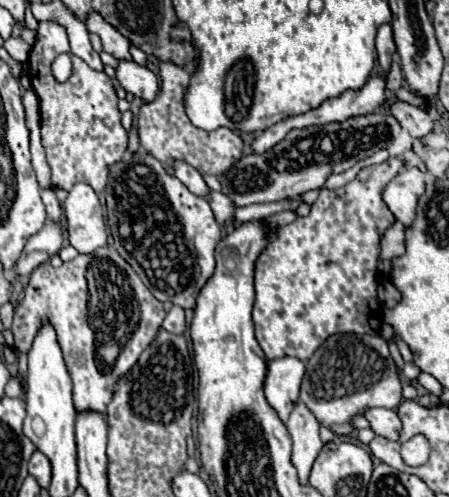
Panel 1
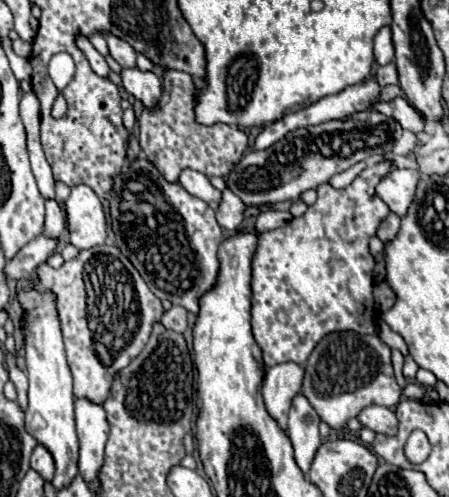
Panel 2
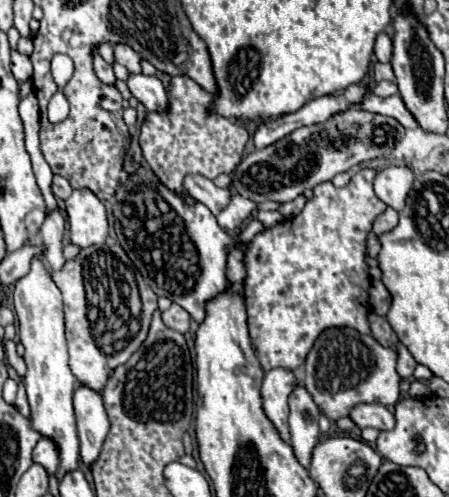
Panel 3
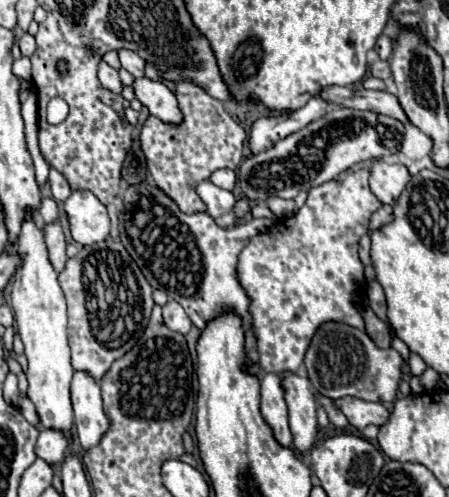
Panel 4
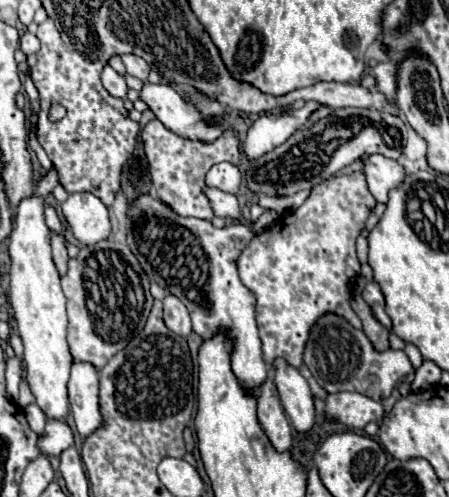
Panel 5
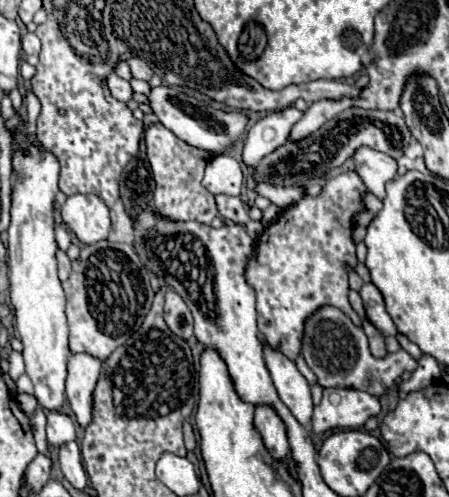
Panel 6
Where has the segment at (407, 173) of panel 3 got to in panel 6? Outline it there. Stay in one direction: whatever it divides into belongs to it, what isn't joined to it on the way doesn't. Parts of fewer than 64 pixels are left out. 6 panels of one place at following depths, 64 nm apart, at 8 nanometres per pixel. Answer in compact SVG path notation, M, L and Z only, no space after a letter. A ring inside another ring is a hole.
M360 148L354 156L354 162L356 162L356 172L364 180L366 188L378 200L384 200L386 182L390 182L398 176L396 160L382 152L376 152L372 148Z

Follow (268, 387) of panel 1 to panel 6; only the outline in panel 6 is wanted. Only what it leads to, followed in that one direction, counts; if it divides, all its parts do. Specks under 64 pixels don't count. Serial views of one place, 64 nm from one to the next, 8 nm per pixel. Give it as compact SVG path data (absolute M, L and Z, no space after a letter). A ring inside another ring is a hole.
M258 404L256 406L256 416L254 416L254 426L262 434L264 444L270 450L272 458L284 460L290 452L290 444L288 444L286 424L276 414L276 410L268 404Z

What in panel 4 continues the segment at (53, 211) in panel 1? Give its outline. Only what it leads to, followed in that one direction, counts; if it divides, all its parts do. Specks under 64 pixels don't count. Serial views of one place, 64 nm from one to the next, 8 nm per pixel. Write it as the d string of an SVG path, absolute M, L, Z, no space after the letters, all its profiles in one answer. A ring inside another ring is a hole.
M56 220L56 222L44 224L42 230L44 230L44 242L46 242L46 248L48 248L50 264L54 266L56 272L60 272L66 264L66 238L64 238L62 226Z

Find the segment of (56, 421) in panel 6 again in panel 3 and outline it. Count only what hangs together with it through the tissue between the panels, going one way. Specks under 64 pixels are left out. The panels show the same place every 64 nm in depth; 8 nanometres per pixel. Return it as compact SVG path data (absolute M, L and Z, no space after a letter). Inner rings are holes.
M40 438L36 448L34 448L34 454L32 454L32 460L36 464L40 464L48 476L52 476L58 468L58 456L56 456L56 444L52 444L52 440L44 440Z

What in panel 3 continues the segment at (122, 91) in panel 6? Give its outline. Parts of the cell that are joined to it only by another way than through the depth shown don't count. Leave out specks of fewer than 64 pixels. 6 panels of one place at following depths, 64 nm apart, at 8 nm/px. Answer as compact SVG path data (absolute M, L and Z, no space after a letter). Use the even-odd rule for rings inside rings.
M96 50L92 52L92 58L94 58L94 72L96 72L96 76L98 76L104 84L114 84L116 76L114 76L114 72L112 72L112 66L110 66L108 62L104 62L104 58L102 58Z

